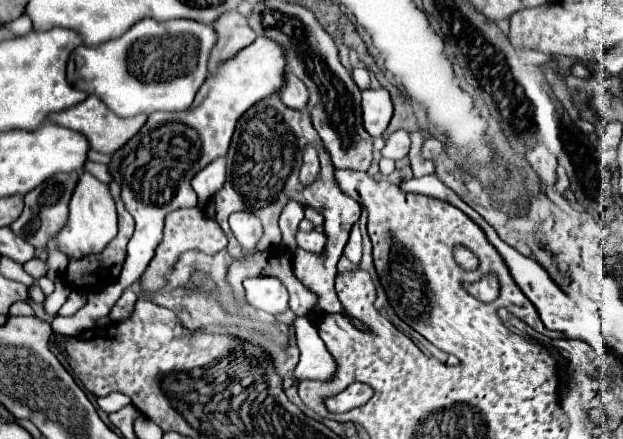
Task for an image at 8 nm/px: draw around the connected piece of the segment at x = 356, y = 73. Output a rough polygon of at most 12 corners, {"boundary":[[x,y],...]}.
{"boundary":[[355,68],[351,72],[359,90],[369,88],[369,70]]}

